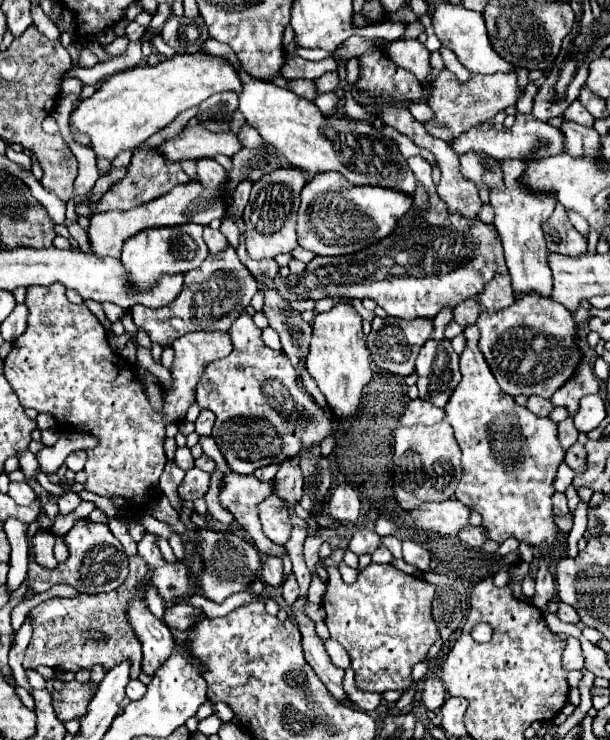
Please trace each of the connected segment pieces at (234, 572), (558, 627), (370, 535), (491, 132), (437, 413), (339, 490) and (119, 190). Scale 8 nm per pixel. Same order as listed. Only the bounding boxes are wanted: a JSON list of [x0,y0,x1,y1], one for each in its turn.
[[198,531,260,601],[544,613,576,635],[350,529,382,555],[450,113,562,161],[402,399,444,425],[328,483,360,521],[94,149,190,211]]

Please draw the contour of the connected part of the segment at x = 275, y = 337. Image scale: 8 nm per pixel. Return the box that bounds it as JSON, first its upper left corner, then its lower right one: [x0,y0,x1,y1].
[262,327,282,350]

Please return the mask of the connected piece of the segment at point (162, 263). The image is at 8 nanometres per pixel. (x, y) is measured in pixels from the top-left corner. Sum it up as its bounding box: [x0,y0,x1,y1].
[122,223,208,291]

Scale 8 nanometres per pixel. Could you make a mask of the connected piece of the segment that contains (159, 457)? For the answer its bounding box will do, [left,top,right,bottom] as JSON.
[4,283,230,509]

